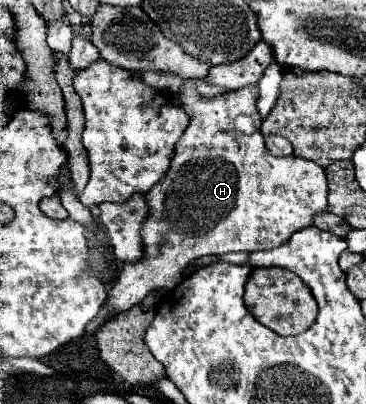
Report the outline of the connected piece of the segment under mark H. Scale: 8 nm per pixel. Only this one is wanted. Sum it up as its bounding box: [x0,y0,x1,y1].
[87,86,327,334]

